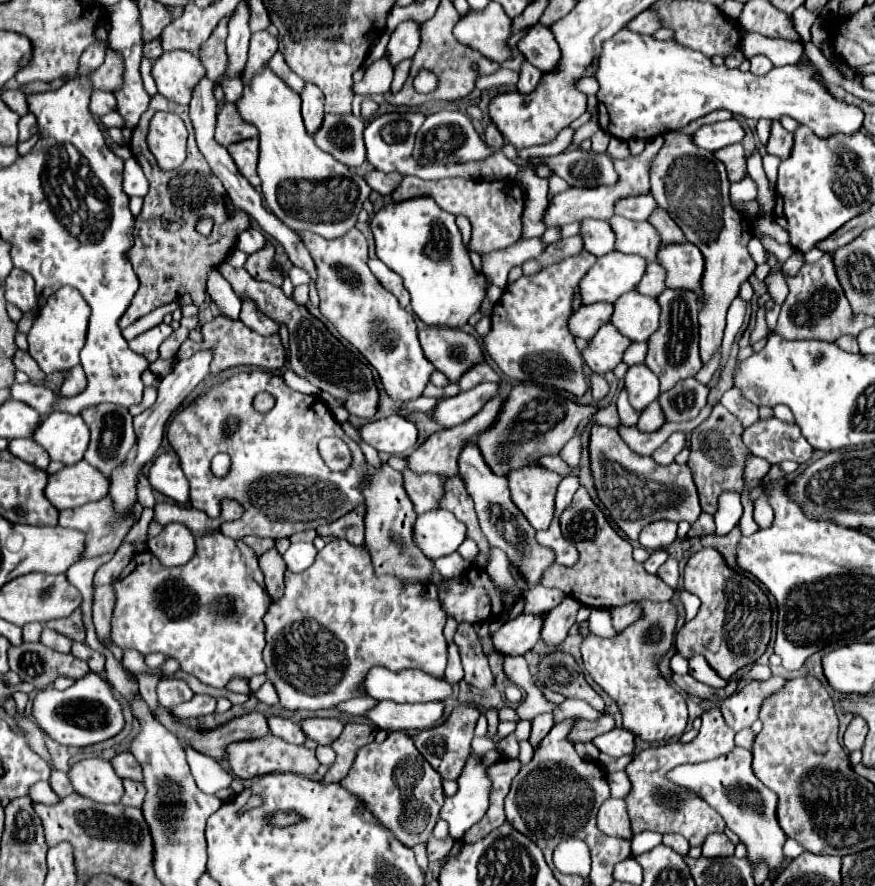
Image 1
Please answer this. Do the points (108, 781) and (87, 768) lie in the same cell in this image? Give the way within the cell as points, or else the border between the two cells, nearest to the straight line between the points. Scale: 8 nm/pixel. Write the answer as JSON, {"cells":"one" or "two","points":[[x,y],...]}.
{"cells":"one","points":[[106,778]]}

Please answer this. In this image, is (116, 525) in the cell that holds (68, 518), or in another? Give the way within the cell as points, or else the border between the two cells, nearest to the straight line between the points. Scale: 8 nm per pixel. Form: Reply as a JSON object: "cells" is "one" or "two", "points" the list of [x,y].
{"cells":"one","points":[[91,516]]}

